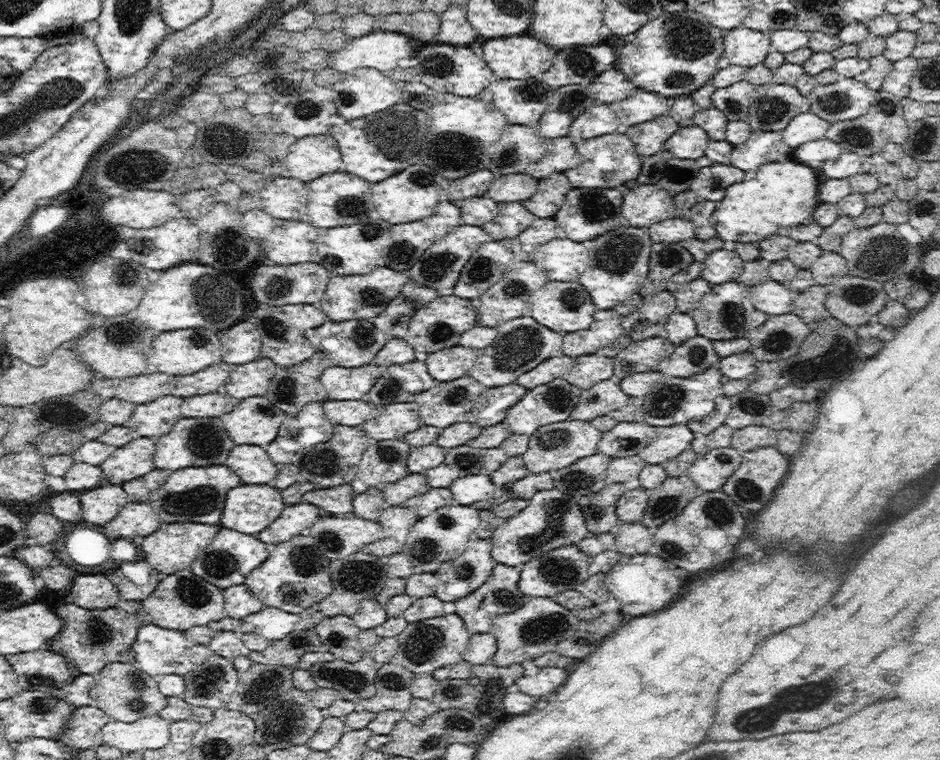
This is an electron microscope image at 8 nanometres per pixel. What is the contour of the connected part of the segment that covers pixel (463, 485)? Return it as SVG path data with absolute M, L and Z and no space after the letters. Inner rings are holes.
M483 471L457 478L449 488L454 504L468 506L480 500L492 499L496 485L490 480L490 473Z

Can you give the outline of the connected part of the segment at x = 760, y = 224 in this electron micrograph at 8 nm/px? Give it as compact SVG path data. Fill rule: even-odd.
M774 162L764 163L758 168L760 170L748 175L744 184L734 182L730 188L726 188L722 204L718 204L709 218L710 224L716 229L717 237L724 242L758 243L770 234L778 234L782 228L792 228L788 224L804 222L820 204L817 198L819 183L816 182L817 174L812 172L812 167L806 168L792 162ZM750 176L756 178L750 180Z

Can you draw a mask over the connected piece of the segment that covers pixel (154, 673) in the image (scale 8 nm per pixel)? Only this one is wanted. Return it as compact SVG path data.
M151 623L139 628L132 652L140 669L155 679L167 674L184 676L195 667L186 654L190 645L184 631L161 628Z

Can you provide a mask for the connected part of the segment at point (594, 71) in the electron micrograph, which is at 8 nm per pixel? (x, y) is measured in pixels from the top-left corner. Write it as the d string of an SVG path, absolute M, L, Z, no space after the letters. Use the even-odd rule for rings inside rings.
M604 40L598 46L568 46L555 53L552 67L539 78L554 90L574 84L590 86L602 72L615 67L616 56Z

